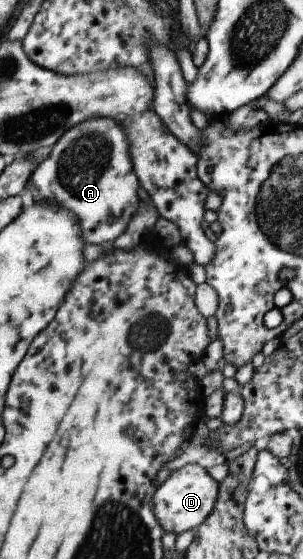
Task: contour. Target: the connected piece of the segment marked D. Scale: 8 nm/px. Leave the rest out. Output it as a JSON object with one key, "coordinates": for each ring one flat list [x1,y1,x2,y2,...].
{"coordinates":[[186,464,172,471,153,493,153,514,165,533,176,535,195,530,212,513,217,502,219,484,198,464]]}

